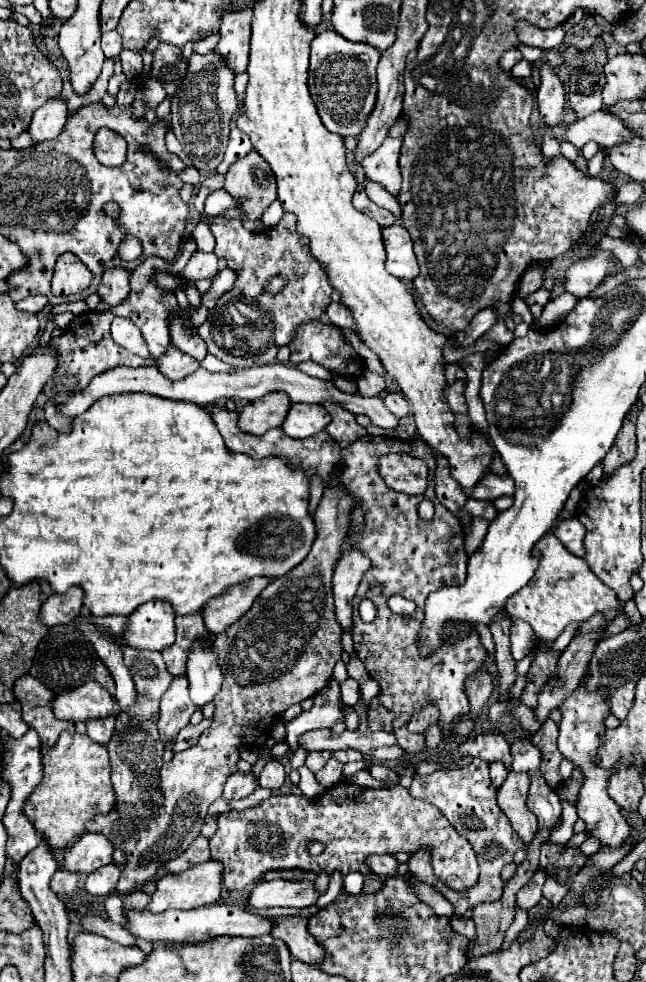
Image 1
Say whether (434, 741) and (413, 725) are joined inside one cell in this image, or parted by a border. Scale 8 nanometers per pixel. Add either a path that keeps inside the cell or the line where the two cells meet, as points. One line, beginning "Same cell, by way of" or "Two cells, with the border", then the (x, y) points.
Two cells, with the border (423, 734), (426, 733), (429, 726), (437, 723), (439, 720)

